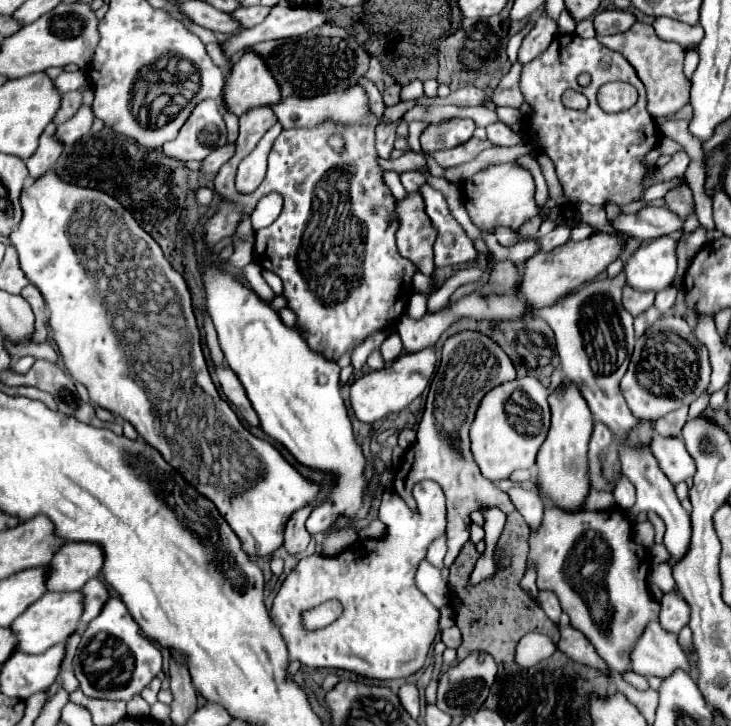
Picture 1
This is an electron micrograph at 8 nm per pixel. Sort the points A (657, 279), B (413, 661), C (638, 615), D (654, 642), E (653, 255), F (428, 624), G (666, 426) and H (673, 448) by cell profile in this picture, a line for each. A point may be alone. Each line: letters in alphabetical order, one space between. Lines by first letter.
A E
B F
C
D
G
H

